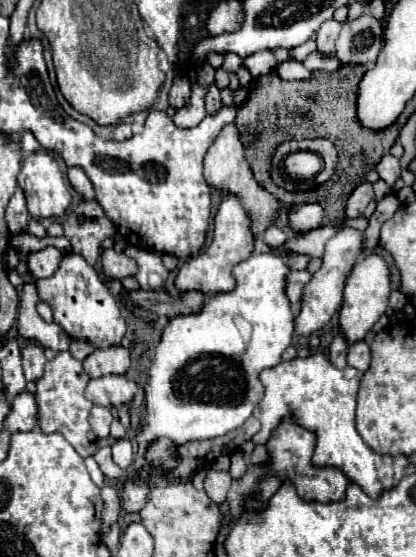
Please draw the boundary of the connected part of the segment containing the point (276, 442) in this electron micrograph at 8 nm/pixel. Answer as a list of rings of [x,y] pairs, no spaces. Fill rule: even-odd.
[[[282,421],[282,425],[272,433],[270,441],[268,441],[268,451],[272,455],[272,465],[270,467],[248,467],[246,475],[238,481],[232,481],[232,487],[228,491],[228,503],[230,503],[230,515],[236,517],[240,515],[242,511],[242,501],[248,499],[248,493],[258,489],[258,499],[262,501],[268,501],[280,487],[280,483],[284,479],[290,479],[296,489],[298,489],[298,495],[302,499],[314,499],[314,501],[320,501],[320,503],[332,503],[332,501],[340,501],[344,499],[344,493],[346,493],[346,487],[348,487],[348,479],[346,475],[340,471],[340,469],[334,469],[334,467],[316,467],[312,465],[312,453],[314,453],[314,435],[306,429],[302,429],[300,425],[292,423],[292,421]]]

